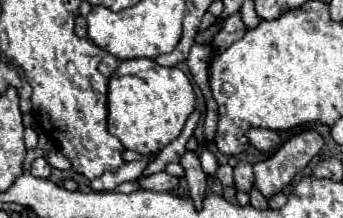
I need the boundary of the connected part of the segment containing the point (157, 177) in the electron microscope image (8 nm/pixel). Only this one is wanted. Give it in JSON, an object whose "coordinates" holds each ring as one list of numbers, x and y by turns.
{"coordinates":[[160,171,160,173,154,173,154,175,142,175,138,179,138,185,142,189,150,189,150,191,172,191,176,187,178,179,168,175,166,171]]}

